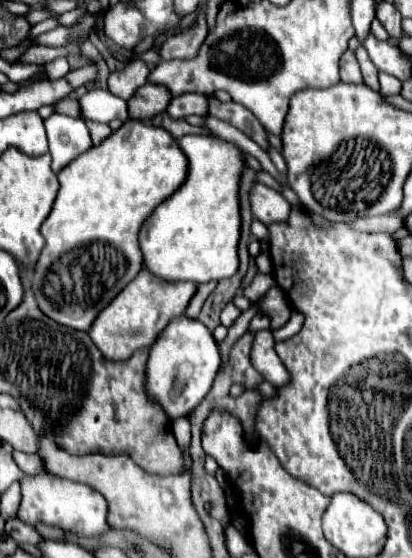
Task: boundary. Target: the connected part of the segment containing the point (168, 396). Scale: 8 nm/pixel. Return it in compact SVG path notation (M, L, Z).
M185 315L177 317L165 327L165 331L151 347L149 361L145 365L145 393L165 411L169 421L189 417L189 413L195 411L203 397L209 393L219 365L219 347L211 331L207 331L203 323Z

